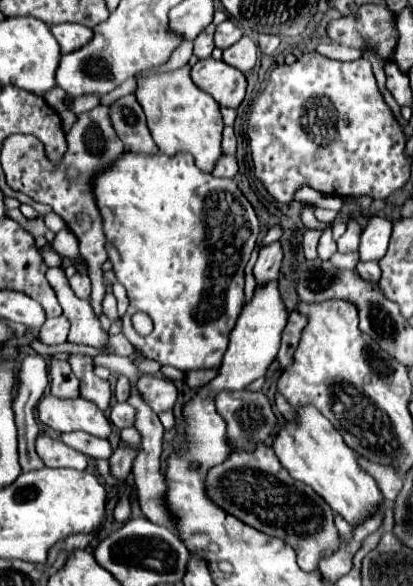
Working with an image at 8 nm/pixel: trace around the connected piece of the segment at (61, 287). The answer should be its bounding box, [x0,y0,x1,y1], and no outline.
[47,267,107,347]

